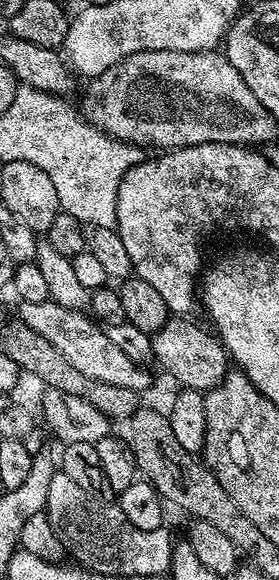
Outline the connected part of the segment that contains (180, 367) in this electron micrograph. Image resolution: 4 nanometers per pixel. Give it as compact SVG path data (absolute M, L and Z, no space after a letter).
M169 319L158 332L151 334L152 355L155 364L160 364L177 381L177 386L207 391L230 371L230 358L223 345L207 328L204 330L188 320L192 319Z

